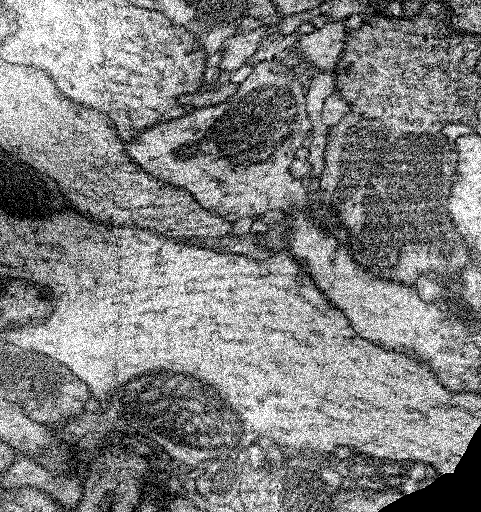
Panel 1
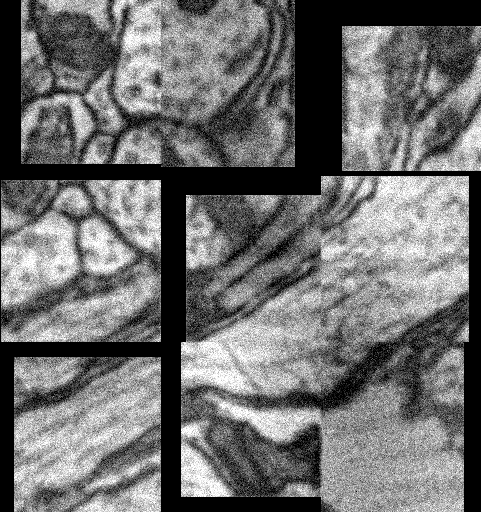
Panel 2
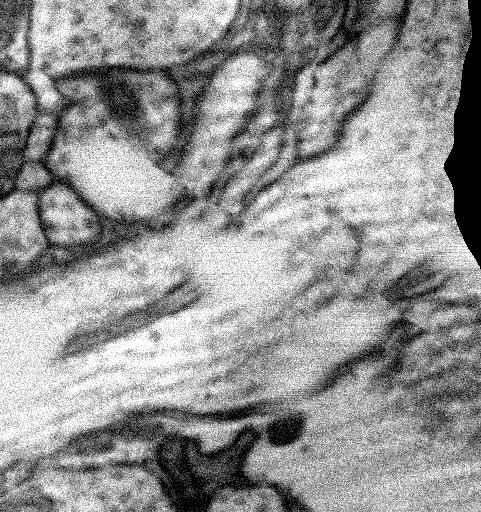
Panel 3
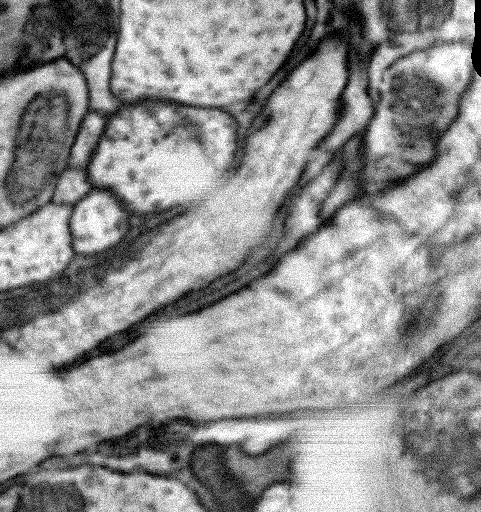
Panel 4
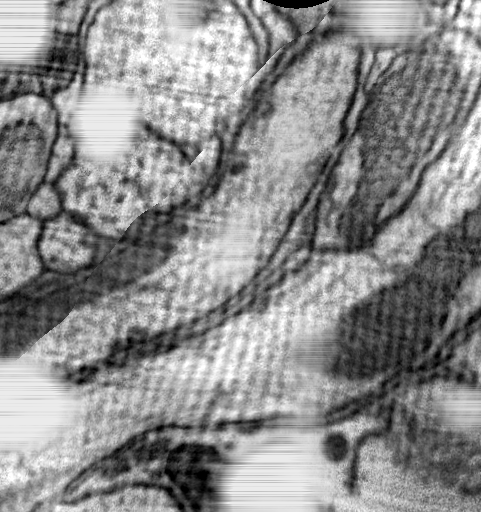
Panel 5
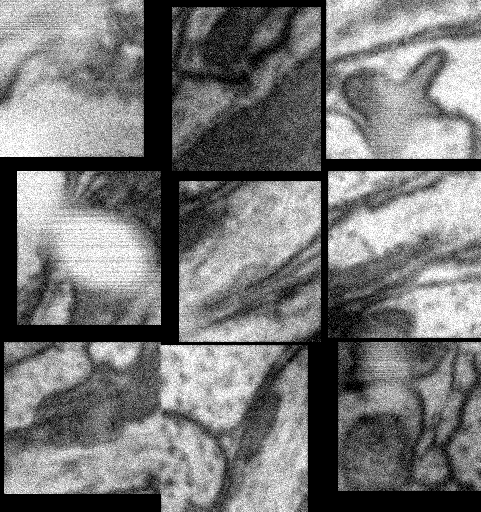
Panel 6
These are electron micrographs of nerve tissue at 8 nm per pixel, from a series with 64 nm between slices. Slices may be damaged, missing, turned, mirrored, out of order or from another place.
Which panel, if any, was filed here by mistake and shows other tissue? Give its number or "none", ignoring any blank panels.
1

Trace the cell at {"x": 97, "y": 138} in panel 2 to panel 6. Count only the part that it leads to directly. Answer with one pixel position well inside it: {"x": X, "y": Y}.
{"x": 449, "y": 414}

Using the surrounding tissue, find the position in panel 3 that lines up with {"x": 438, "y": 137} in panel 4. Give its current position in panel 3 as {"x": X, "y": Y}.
{"x": 356, "y": 123}

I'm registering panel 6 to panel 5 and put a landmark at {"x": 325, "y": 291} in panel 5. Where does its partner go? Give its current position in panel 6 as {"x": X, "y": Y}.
{"x": 191, "y": 111}

